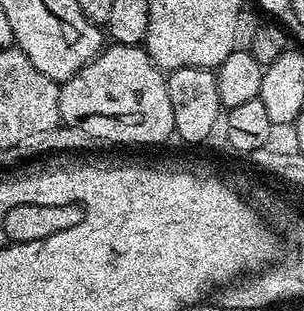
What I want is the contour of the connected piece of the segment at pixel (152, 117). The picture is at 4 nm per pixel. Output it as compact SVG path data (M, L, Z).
M106 44L92 61L61 85L60 111L64 124L80 127L104 143L161 145L168 137L174 136L175 111L171 111L171 95L167 95L166 74L157 68L149 58L149 52L141 45Z

